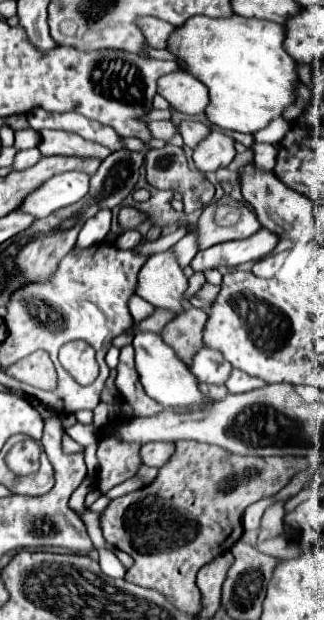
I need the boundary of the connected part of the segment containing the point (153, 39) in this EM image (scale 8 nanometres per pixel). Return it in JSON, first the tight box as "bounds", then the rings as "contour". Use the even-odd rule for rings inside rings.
{"bounds":[143,18,175,48],"contour":[[[143,18],[143,34],[153,48],[167,48],[169,36],[175,32],[175,28],[167,22],[161,22],[159,18]]]}

